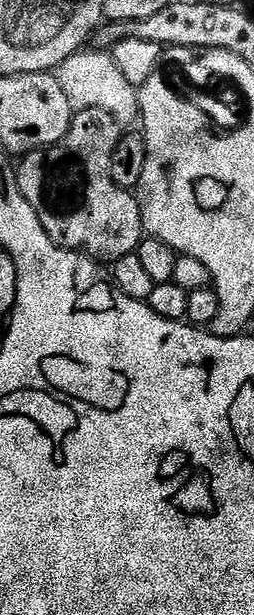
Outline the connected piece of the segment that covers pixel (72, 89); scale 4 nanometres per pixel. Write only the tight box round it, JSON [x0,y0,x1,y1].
[53,49,140,125]

